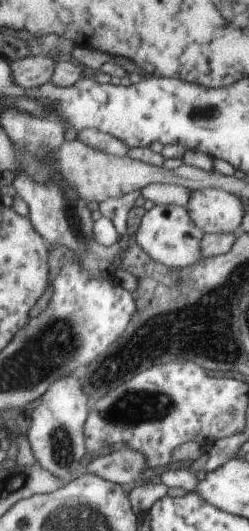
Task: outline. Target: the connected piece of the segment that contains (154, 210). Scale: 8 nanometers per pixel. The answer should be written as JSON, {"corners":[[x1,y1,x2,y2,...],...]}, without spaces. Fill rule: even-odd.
{"corners":[[155,204,142,216,134,234,134,241,152,261,175,269,188,267,202,259,200,242,204,235,205,233,191,222,185,207,177,204]]}

